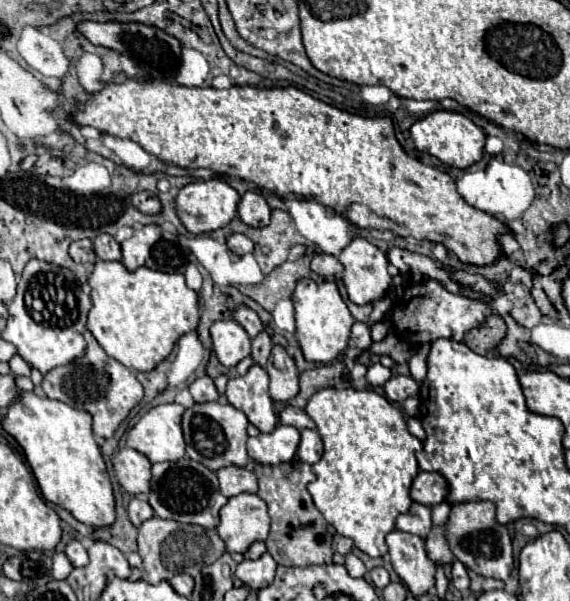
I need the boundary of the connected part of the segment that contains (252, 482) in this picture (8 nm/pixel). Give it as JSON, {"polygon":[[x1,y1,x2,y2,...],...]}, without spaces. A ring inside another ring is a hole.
{"polygon":[[222,467,218,471,218,479,220,479,220,491,228,499,236,497,240,493,256,493,258,491,256,475,244,467]]}

